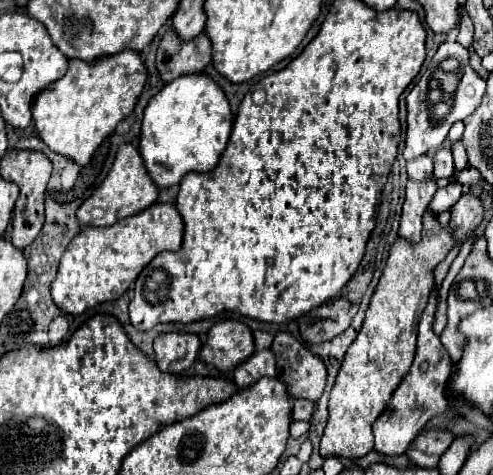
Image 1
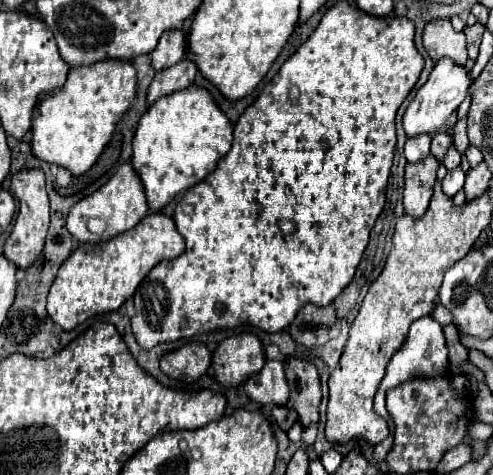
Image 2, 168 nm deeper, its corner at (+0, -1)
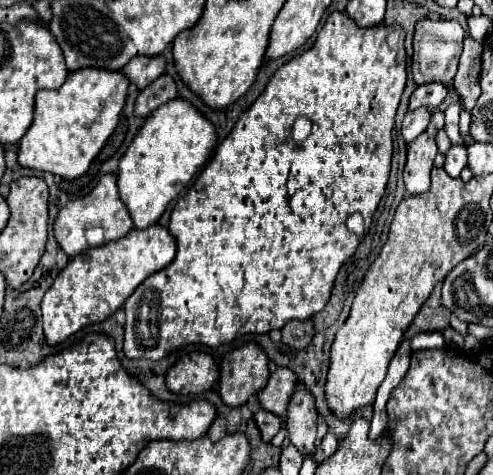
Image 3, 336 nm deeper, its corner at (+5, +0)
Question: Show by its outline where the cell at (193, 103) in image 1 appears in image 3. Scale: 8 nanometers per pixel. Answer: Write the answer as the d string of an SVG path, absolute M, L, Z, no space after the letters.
M177 97L155 109L135 135L133 143L119 161L117 185L125 207L137 229L145 229L163 215L167 205L187 187L187 183L207 165L217 145L213 123L199 113L187 99Z

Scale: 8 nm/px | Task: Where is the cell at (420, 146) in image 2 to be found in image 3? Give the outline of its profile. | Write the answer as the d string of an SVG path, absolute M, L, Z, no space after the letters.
M417 109L417 111L405 115L405 119L403 119L403 131L401 133L403 133L403 139L405 139L407 145L411 141L415 141L417 135L425 133L425 129L429 125L429 117L431 115L429 115L427 109Z

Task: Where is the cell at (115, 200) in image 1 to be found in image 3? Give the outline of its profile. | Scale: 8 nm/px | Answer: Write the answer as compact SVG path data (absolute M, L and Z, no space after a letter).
M107 173L101 177L101 181L97 183L97 187L87 195L87 197L79 197L69 201L57 215L55 219L55 239L59 243L59 247L69 255L75 257L81 251L89 249L89 243L85 239L85 229L101 225L105 229L105 241L115 241L125 237L131 229L133 229L133 221L129 217L127 207L123 205L121 197L119 197L119 189L117 189L117 177L115 173Z

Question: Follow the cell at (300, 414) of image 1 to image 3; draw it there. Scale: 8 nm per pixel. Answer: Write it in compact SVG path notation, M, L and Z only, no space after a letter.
M259 409L259 411L255 413L255 421L257 421L257 427L261 429L263 439L265 439L267 443L277 435L277 431L279 431L281 425L283 425L283 419L279 419L275 413L269 413L269 411L265 411L265 409Z

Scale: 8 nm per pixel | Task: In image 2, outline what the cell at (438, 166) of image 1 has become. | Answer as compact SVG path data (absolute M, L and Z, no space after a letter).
M438 132L438 134L434 134L434 138L432 138L432 154L438 158L438 160L442 160L444 158L444 150L448 150L452 146L452 138L446 134L446 132Z

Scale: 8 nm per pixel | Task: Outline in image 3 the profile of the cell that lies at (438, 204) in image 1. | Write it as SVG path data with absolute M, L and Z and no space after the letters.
M453 145L449 149L449 153L445 155L445 167L443 169L447 171L449 177L457 179L461 175L461 171L465 169L465 165L467 165L467 151L465 151L465 147Z

